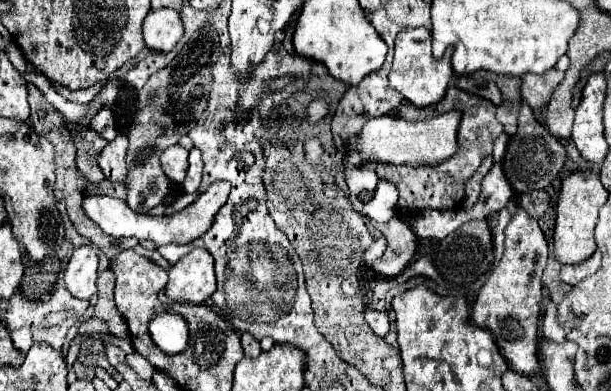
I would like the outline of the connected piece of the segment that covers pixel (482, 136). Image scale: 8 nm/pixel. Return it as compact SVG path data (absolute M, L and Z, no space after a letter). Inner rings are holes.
M451 85L445 93L445 97L431 105L431 107L413 107L411 103L403 103L397 109L397 115L407 117L407 119L431 119L435 113L447 113L459 109L463 113L461 125L459 125L459 151L449 157L447 161L443 161L437 167L409 167L409 165L377 165L375 171L381 179L393 183L399 191L399 201L397 201L397 209L401 211L415 211L415 209L437 209L437 211L445 211L445 209L453 209L457 205L461 205L463 197L465 197L465 181L477 171L479 163L483 157L491 155L493 149L493 141L503 133L503 125L495 119L495 111L497 107L477 95L469 95L461 89L455 89L455 85Z

